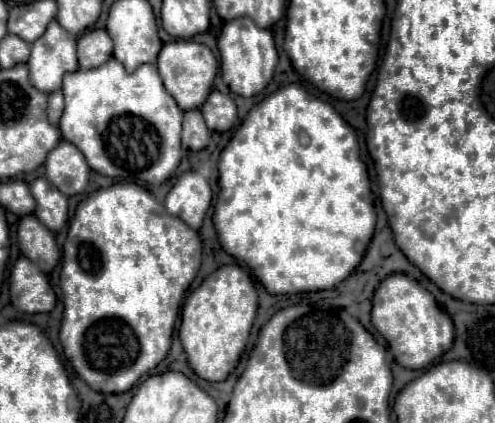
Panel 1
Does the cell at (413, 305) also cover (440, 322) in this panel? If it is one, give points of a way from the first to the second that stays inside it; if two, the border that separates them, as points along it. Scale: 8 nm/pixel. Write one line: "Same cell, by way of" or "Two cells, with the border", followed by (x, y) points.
Same cell, by way of (425, 321)

